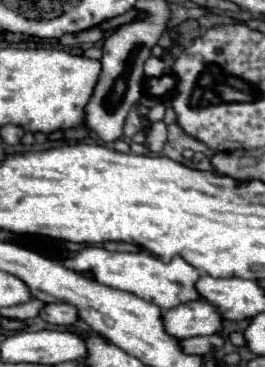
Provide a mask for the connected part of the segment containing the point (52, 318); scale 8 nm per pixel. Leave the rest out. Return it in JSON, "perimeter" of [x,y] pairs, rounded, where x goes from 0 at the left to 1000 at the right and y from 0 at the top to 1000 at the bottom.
{"perimeter":[[[177,828],[155,856],[147,856],[170,877],[185,877],[192,888],[275,888],[298,872],[291,839],[260,834],[260,828]]]}

